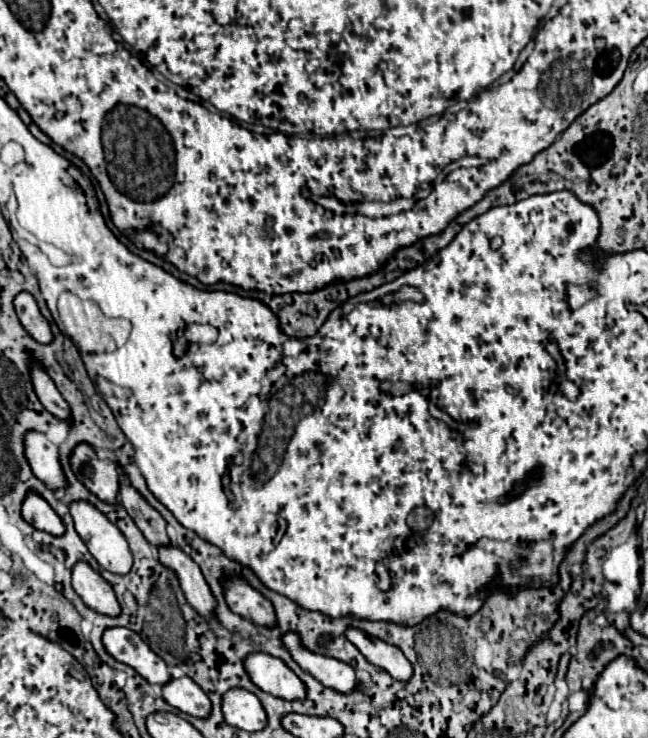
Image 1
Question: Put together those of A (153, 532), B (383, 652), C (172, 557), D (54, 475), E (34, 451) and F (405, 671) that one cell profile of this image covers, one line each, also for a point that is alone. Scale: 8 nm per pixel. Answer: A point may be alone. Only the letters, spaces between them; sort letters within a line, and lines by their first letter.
A
B F
C
D E

